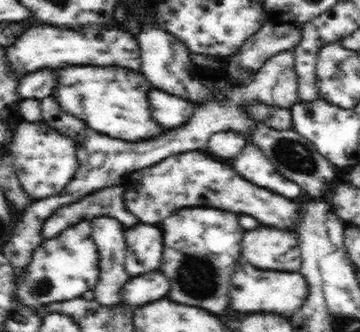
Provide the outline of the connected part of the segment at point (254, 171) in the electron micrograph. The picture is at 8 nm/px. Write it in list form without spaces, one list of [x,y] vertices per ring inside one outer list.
[[[255,144],[244,146],[244,150],[234,158],[234,168],[238,168],[240,176],[246,176],[246,180],[260,188],[270,188],[290,200],[302,198],[300,186],[280,176],[274,164]]]

